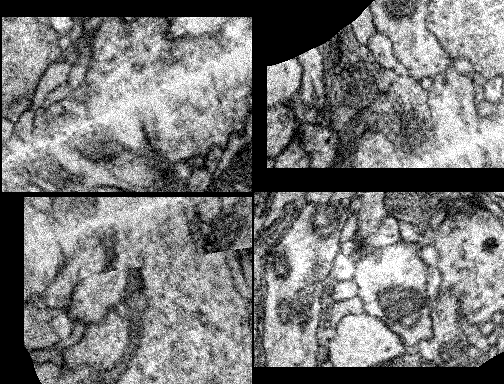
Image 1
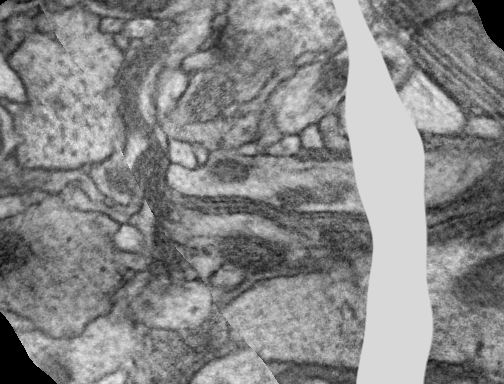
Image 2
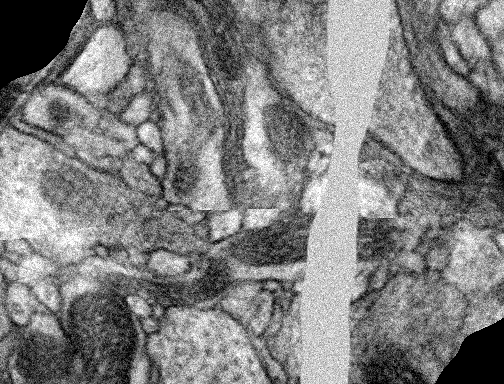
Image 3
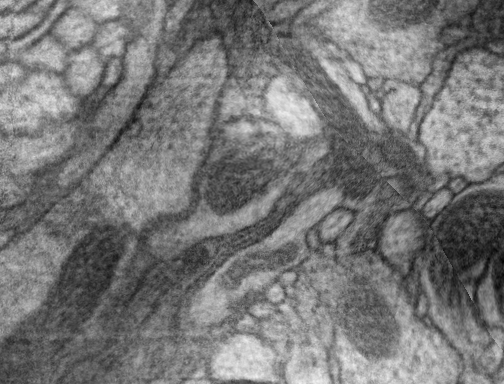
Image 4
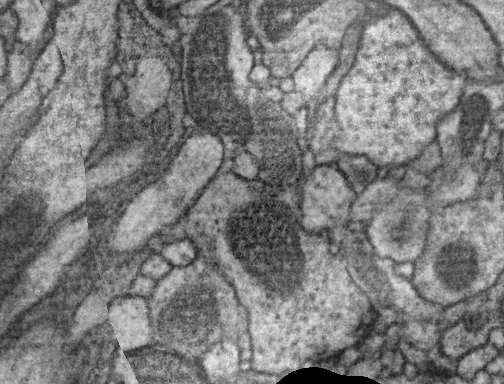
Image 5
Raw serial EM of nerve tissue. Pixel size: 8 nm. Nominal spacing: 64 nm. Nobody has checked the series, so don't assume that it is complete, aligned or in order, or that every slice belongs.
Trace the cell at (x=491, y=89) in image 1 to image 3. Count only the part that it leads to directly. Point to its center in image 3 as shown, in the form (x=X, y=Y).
(x=379, y=277)

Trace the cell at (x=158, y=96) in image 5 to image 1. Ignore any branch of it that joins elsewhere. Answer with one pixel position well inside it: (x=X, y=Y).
(x=452, y=106)

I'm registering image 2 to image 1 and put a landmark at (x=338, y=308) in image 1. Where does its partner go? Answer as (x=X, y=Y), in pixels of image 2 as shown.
(x=330, y=140)

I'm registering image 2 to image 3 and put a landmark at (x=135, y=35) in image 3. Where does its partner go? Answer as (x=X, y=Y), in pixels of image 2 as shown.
(x=448, y=146)

